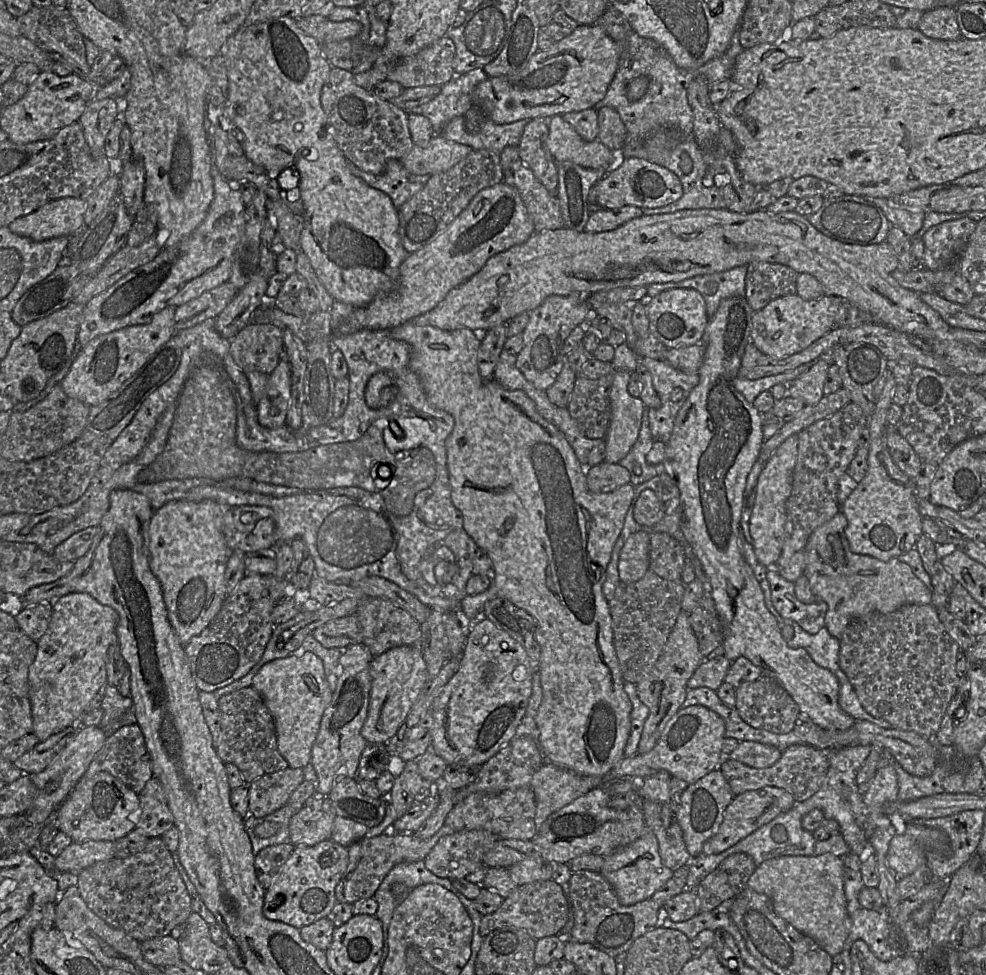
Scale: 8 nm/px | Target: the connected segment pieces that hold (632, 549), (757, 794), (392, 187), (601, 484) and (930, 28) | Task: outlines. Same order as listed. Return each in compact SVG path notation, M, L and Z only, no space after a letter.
M644 531L632 533L621 548L618 562L620 583L641 579L649 570L650 535Z
M763 787L734 796L724 812L723 821L717 833L704 843L702 853L707 855L719 854L727 850L749 834L772 821L779 814L791 809L794 804L794 798L785 790L777 787Z
M396 159L388 160L385 170L379 175L364 172L350 162L348 165L353 175L361 178L370 187L388 195L397 210L423 187L409 180L409 173Z
M605 461L586 468L586 483L591 492L608 493L629 483L630 473L619 463Z
M938 7L923 13L917 29L938 40L958 40L962 37L956 19L956 7Z

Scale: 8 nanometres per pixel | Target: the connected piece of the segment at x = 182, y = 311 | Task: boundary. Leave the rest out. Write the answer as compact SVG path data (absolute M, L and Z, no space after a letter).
M225 282L176 307L174 313L175 332L192 327L208 318L215 318L230 303L237 292L233 285Z

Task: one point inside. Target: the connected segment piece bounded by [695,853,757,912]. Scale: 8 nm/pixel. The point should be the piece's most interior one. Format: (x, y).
(731, 876)

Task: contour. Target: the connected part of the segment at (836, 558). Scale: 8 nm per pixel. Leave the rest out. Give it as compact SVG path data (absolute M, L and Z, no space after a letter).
M839 512L830 521L813 531L808 539L805 551L804 574L809 580L810 588L816 599L828 605L825 628L827 628L831 636L840 639L853 620L871 612L889 614L906 605L931 604L931 591L915 576L908 564L897 558L882 561L872 556L853 553L845 535L847 525L848 521L845 515Z

